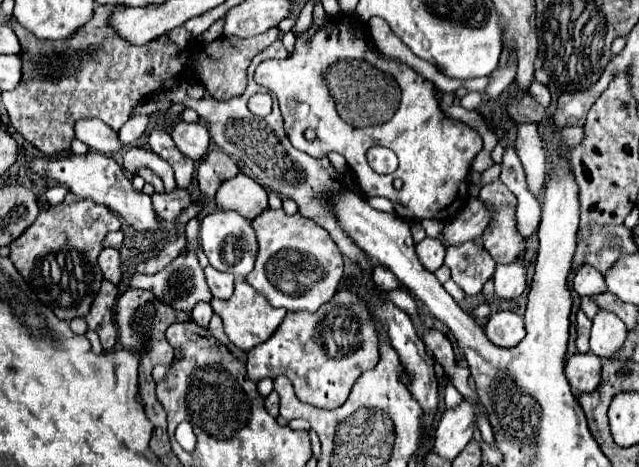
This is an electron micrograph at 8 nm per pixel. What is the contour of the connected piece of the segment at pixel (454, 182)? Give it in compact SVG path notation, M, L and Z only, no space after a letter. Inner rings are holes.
M350 16L336 20L336 26L332 20L326 20L322 30L314 30L312 26L308 32L296 36L296 50L288 56L288 60L262 62L254 72L254 80L276 94L284 116L284 128L294 148L316 158L322 158L328 152L342 154L350 170L356 172L356 182L364 198L384 196L392 200L396 214L404 220L452 220L460 206L468 200L470 162L482 150L482 136L468 124L444 116L438 108L438 90L432 82L418 76L410 66L372 52L364 38L354 36L354 28L358 28L358 24ZM306 130L314 130L316 140L306 140ZM374 144L396 152L400 166L394 174L380 176L366 164L366 150ZM394 178L404 182L402 190L394 190Z

